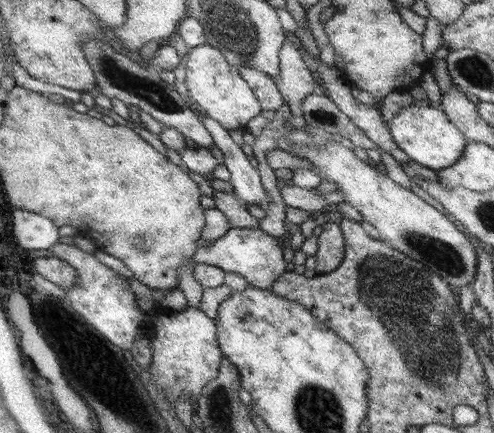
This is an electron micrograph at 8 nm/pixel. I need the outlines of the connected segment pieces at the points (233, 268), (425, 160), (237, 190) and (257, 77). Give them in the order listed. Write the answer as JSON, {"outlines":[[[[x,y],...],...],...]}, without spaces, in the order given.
{"outlines":[[[[231,228],[222,238],[210,241],[208,245],[196,249],[193,256],[194,266],[202,263],[216,265],[225,273],[240,273],[247,284],[271,289],[272,283],[275,283],[279,276],[286,272],[286,260],[284,260],[283,249],[280,247],[281,241],[280,238],[260,228]]],[[[422,103],[412,104],[400,109],[394,115],[394,118],[389,121],[389,130],[394,142],[406,151],[410,160],[438,172],[440,169],[456,164],[463,156],[468,143],[463,131],[455,123],[450,124],[446,115],[438,109],[424,108]]],[[[203,113],[198,118],[208,129],[208,133],[212,135],[216,148],[220,148],[224,154],[223,163],[230,171],[231,179],[229,182],[234,188],[234,194],[247,204],[257,204],[263,209],[268,208],[268,205],[271,204],[271,198],[262,185],[259,171],[252,166],[249,157],[240,148],[240,142],[234,142],[228,129],[210,116]]],[[[247,67],[241,69],[248,86],[255,91],[264,114],[269,116],[284,106],[284,97],[280,94],[275,79],[270,78],[268,74],[264,74],[260,70]]]]}

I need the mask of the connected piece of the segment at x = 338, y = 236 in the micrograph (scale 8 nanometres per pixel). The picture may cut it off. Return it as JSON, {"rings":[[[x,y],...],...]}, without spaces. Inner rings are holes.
{"rings":[[[327,222],[322,225],[323,230],[317,238],[318,260],[315,271],[323,275],[335,271],[345,257],[345,240],[338,223]]]}

